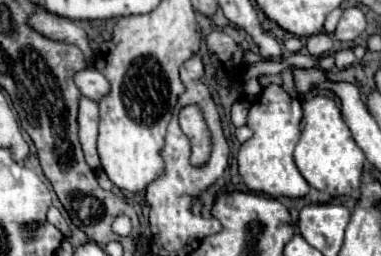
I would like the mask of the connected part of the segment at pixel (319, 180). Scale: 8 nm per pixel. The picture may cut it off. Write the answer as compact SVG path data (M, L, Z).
M309 97L303 101L303 115L303 133L295 147L295 163L299 173L313 189L325 191L333 197L357 191L361 185L365 155L353 141L349 127L343 123L337 103L329 97Z

